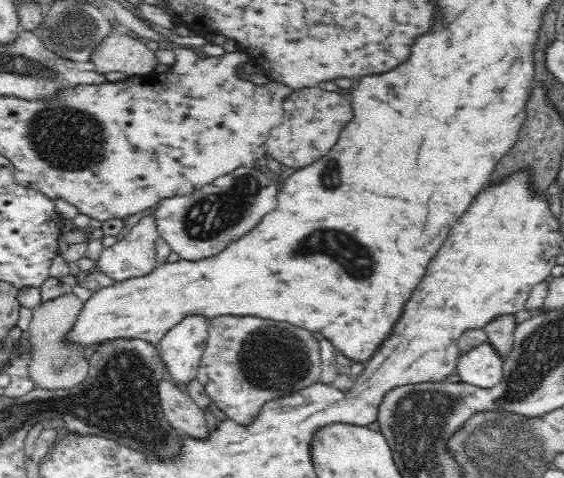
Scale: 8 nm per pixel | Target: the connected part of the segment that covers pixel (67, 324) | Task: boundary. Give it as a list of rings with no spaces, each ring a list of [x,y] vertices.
[[[68,293],[54,300],[42,302],[33,309],[32,327],[29,332],[25,332],[23,339],[37,350],[27,364],[31,379],[38,382],[41,389],[63,390],[87,380],[90,366],[84,357],[85,352],[67,345],[67,336],[83,310],[83,305],[84,301],[76,294]]]

